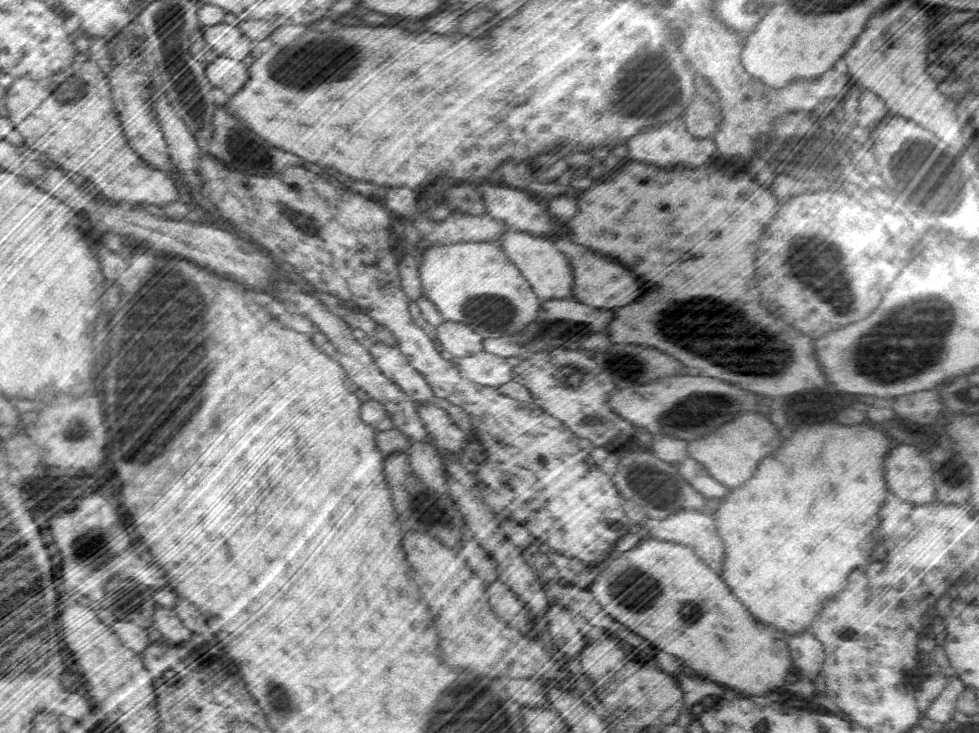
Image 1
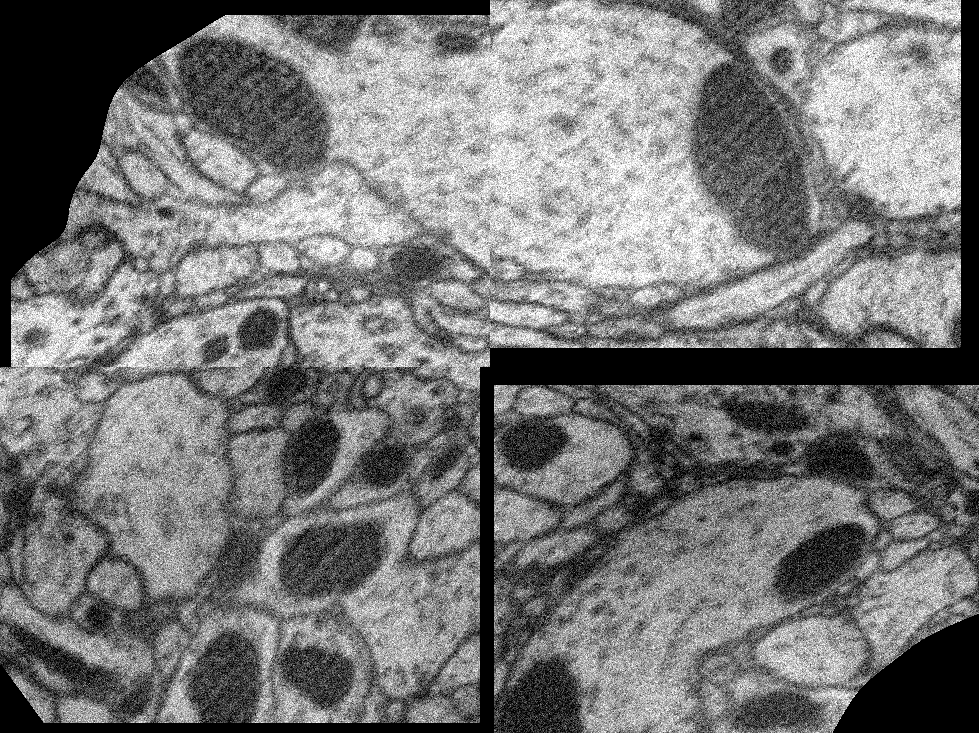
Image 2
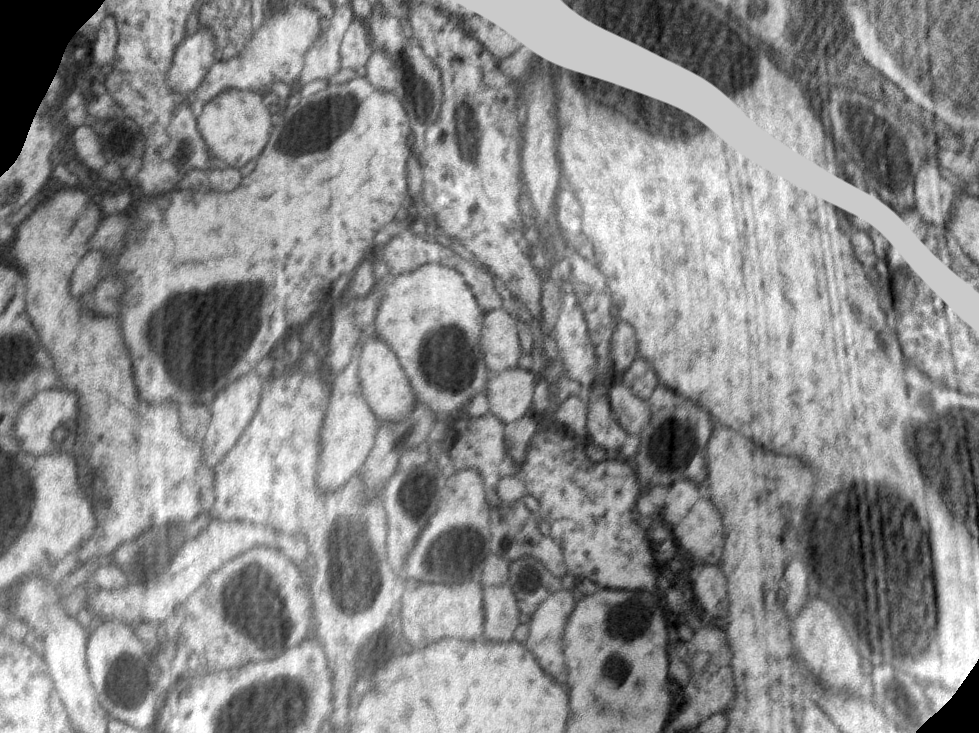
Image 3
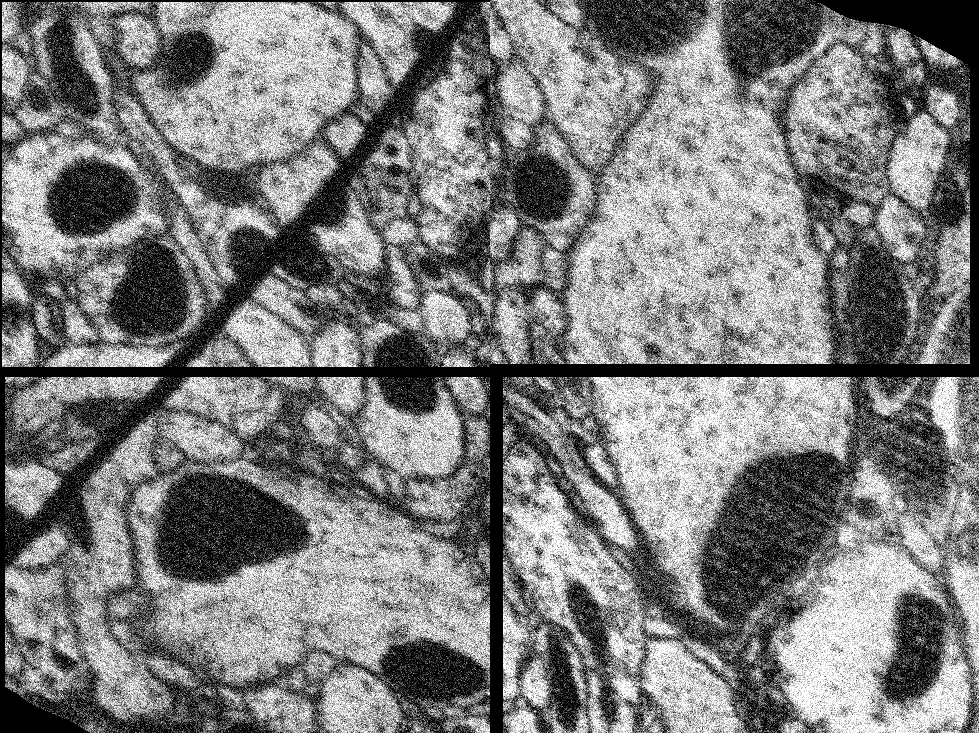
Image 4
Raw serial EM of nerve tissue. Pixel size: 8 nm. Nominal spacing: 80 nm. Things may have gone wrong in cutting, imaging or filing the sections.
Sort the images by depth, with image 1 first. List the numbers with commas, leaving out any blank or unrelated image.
1, 2, 3, 4

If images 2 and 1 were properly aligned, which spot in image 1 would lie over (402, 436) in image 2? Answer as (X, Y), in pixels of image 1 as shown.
(596, 372)

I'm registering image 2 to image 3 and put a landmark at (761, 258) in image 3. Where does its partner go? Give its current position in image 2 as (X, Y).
(563, 100)

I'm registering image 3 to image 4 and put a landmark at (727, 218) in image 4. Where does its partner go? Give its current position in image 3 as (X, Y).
(807, 321)

